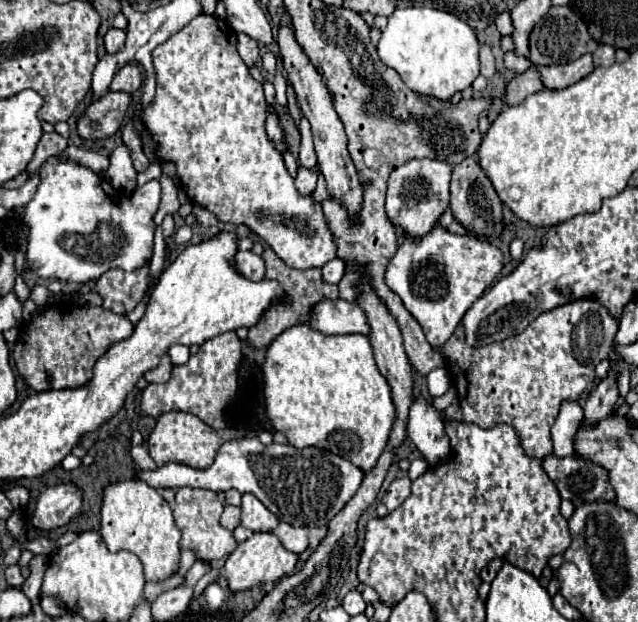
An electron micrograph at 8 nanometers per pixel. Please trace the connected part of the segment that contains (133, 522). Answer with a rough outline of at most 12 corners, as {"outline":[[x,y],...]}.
{"outline":[[140,479],[104,489],[100,535],[146,581],[178,571],[180,531]]}

